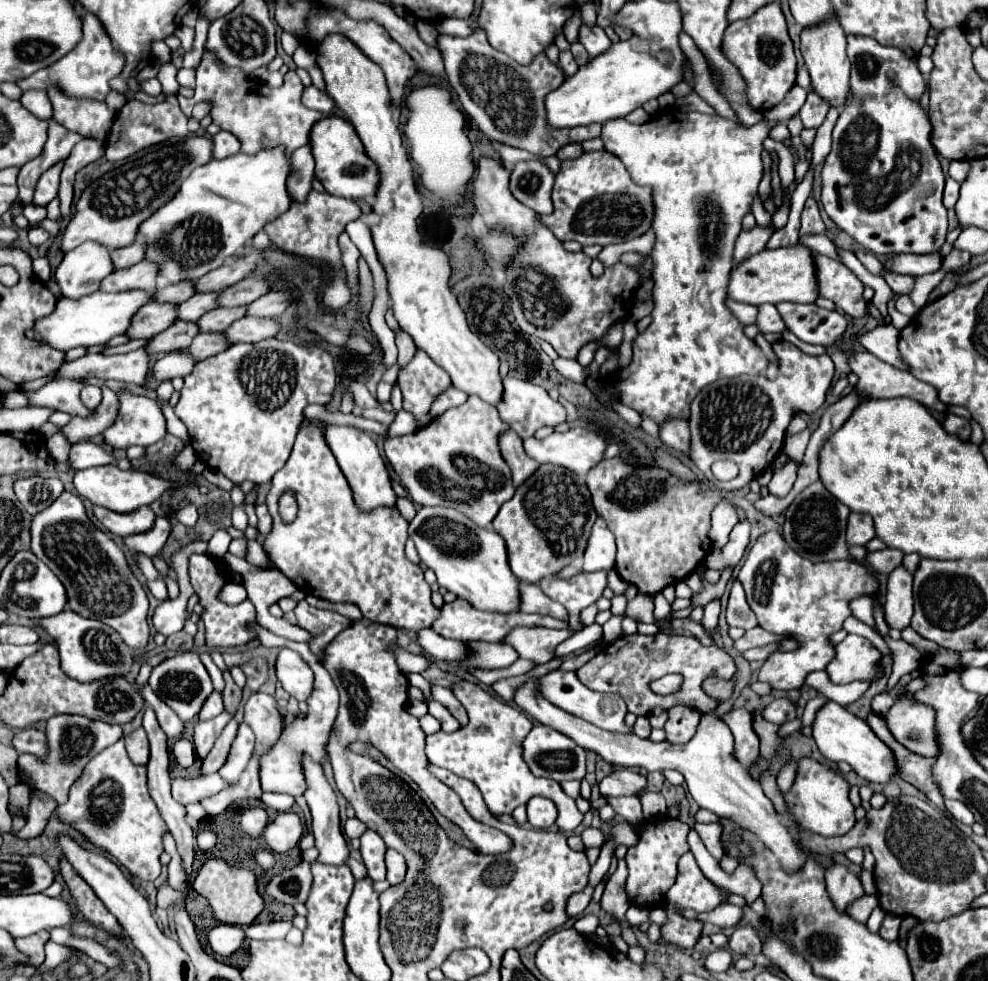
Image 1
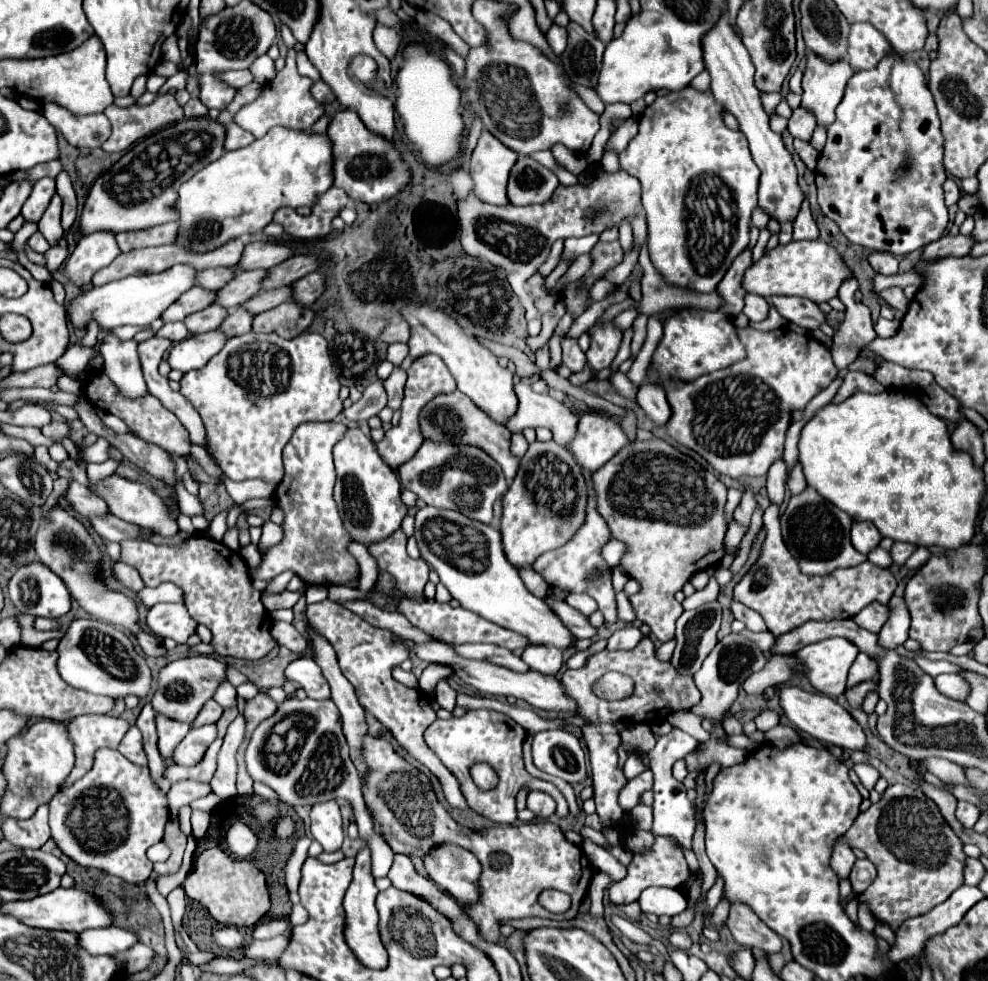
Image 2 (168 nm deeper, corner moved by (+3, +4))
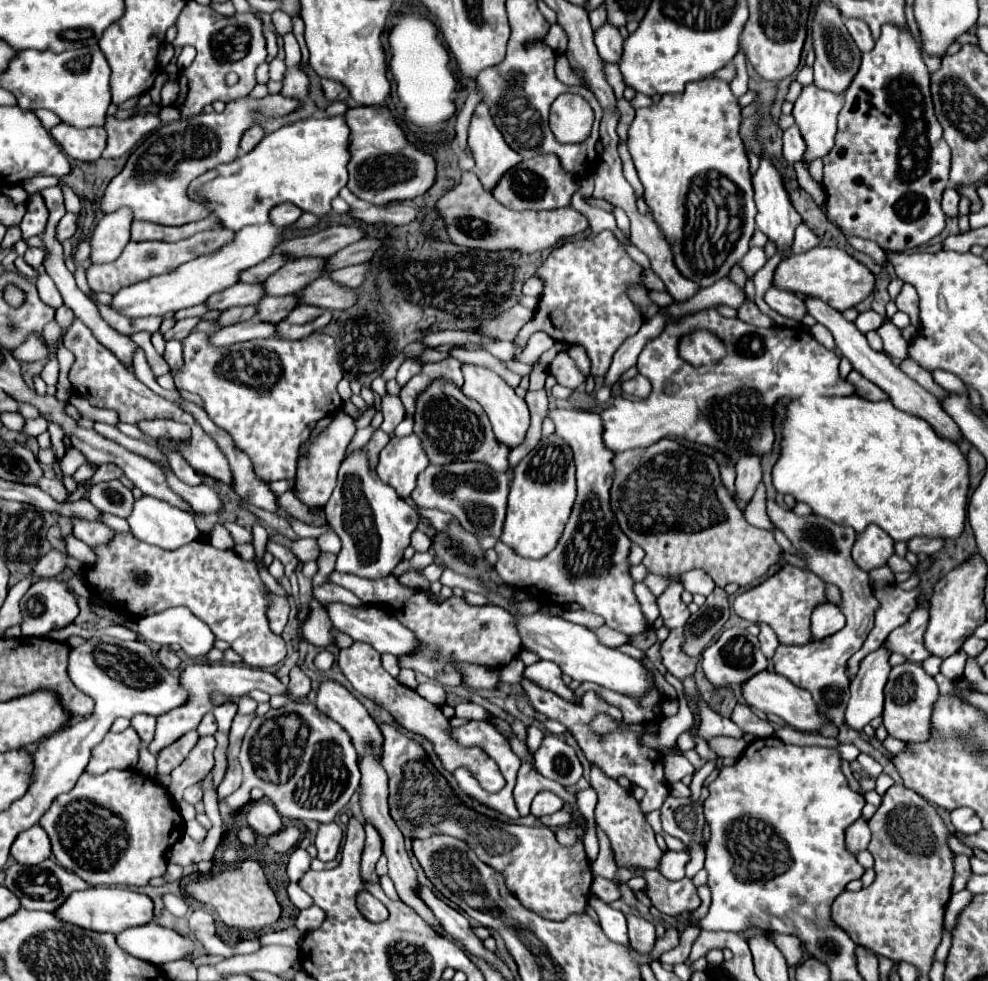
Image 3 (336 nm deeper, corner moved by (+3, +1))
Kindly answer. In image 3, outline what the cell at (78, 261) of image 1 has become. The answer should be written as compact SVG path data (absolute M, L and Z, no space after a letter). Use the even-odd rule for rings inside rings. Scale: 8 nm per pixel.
M129 208L105 214L91 238L91 260L93 264L107 264L119 258L129 242L129 226L133 222L133 212Z

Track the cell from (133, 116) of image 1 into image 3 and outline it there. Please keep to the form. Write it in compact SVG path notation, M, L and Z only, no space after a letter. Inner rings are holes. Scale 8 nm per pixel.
M139 112L125 120L117 120L109 116L105 122L109 140L107 140L103 158L119 158L127 154L145 134L157 130L159 126L161 126L161 120L153 112Z

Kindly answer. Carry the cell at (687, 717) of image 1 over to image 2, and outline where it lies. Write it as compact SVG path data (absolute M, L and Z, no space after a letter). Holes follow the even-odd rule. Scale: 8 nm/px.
M677 727L667 735L657 738L655 747L648 752L650 759L650 769L653 772L653 791L655 791L655 801L653 801L653 835L671 835L675 837L685 849L691 849L693 833L695 833L695 815L691 809L691 803L687 799L685 787L672 775L672 767L681 757L685 757L693 747L697 745L697 740Z

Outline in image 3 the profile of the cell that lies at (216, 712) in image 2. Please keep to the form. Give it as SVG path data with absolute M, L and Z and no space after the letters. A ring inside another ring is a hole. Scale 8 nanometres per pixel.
M207 712L197 728L199 736L209 736L209 734L215 734L217 732L217 722L215 722L215 716L211 712Z

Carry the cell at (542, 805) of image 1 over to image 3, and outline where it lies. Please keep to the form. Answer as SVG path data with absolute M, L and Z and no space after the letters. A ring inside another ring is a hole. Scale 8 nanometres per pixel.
M545 790L545 792L539 792L539 794L533 798L531 814L539 818L539 816L545 816L545 814L553 814L553 812L557 812L557 810L561 810L563 806L565 806L565 802L563 802L557 794Z

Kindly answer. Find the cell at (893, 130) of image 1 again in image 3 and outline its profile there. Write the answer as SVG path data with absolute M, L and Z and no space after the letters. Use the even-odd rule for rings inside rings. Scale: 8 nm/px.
M883 24L875 48L869 54L863 54L861 68L845 92L835 146L823 158L823 164L823 188L829 198L829 218L843 230L843 234L873 240L887 250L907 252L943 232L945 212L941 210L941 194L949 186L951 150L943 140L941 124L933 112L929 70L909 28Z

